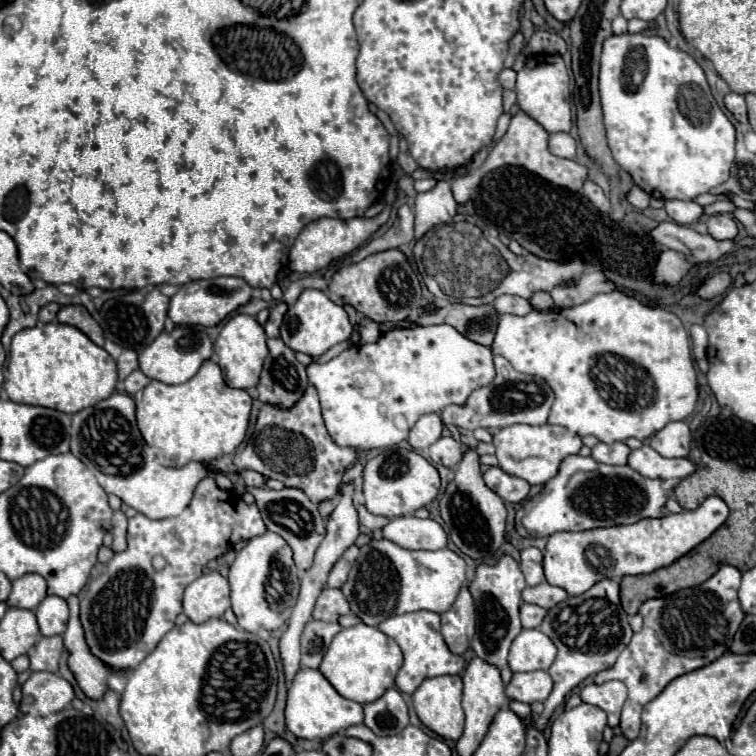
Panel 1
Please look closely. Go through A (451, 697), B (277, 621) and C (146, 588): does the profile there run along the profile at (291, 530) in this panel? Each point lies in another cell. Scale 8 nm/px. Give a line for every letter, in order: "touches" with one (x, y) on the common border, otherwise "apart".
A: apart
B: touches (288, 546)
C: touches (260, 516)

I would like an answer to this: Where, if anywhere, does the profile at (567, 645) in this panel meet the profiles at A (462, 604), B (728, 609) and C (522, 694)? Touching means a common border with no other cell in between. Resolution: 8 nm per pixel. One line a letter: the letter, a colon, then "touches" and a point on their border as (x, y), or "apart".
A: apart
B: touches (616, 659)
C: touches (552, 685)

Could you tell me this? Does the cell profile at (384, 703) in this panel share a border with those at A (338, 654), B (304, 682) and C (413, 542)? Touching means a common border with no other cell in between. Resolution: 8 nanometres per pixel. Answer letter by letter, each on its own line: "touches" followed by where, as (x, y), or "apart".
A: touches (379, 696)
B: touches (363, 714)
C: apart

